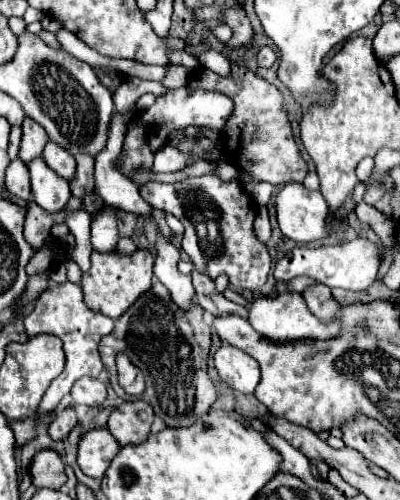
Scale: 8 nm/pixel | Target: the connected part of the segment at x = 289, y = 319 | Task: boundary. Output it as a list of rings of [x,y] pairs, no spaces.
[[[277,282],[277,296],[275,298],[265,298],[265,296],[259,296],[257,300],[253,300],[251,308],[249,308],[249,322],[251,326],[267,336],[269,340],[275,340],[275,342],[295,342],[295,340],[331,340],[331,338],[337,338],[339,334],[343,334],[343,324],[341,324],[341,318],[339,316],[333,316],[329,320],[321,320],[317,318],[309,306],[305,304],[305,298],[297,292],[293,292],[289,288],[287,282]]]

